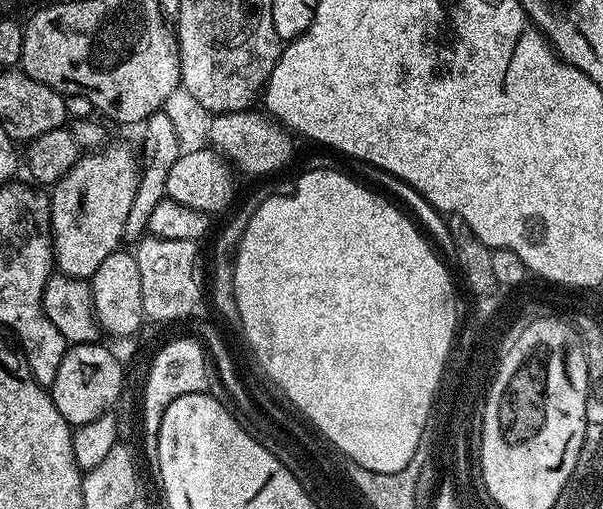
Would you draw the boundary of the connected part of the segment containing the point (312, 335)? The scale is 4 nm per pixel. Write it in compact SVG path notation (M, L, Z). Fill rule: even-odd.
M311 169L308 173L303 173L296 179L295 190L292 193L279 193L276 197L273 197L273 195L265 197L264 202L253 213L253 217L249 219L248 226L245 227L244 237L241 239L235 255L235 291L237 311L240 312L239 325L243 329L244 335L247 336L247 341L251 344L251 349L255 352L255 357L259 360L260 367L275 380L276 387L304 413L300 414L324 438L331 441L349 459L355 460L361 467L365 467L374 473L401 471L401 467L405 467L409 463L409 459L413 459L413 455L420 452L420 442L423 440L422 429L426 425L427 417L430 416L427 401L431 401L431 389L435 389L435 377L439 377L439 365L443 365L443 353L447 353L448 337L451 337L451 285L447 285L447 273L443 273L443 269L439 269L439 265L435 265L435 261L431 261L431 256L435 252L436 250L432 246L427 246L427 241L419 234L418 227L397 206L390 205L385 198L378 197L373 190L366 189L363 185L358 185L353 178L346 177L345 174L338 173L335 169Z

